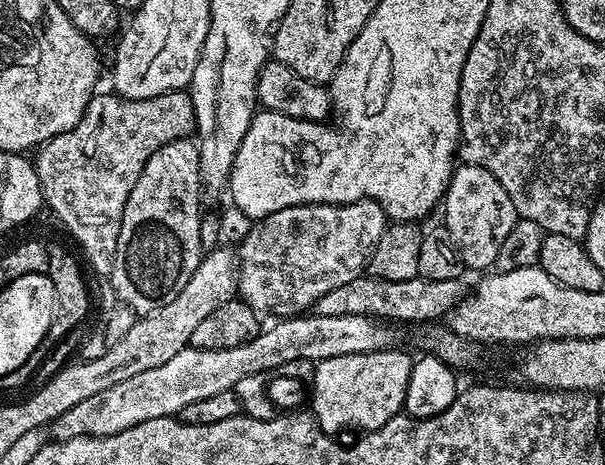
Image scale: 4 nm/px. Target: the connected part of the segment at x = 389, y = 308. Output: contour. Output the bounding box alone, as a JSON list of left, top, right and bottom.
[316,277,464,324]

